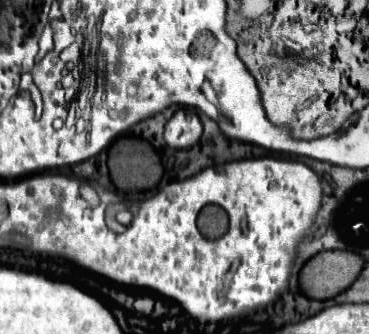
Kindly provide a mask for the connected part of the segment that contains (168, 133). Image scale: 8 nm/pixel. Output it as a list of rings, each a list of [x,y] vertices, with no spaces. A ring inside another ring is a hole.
[[[177,110],[165,126],[164,139],[170,148],[188,149],[199,142],[201,134],[203,134],[203,124],[197,112]]]

